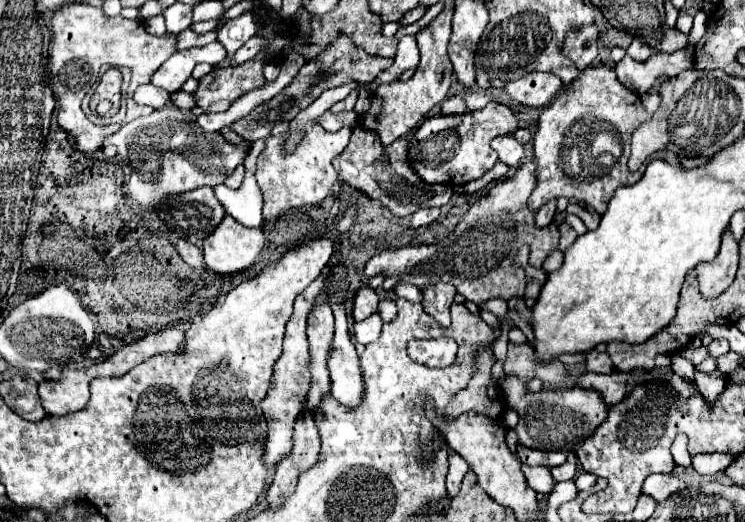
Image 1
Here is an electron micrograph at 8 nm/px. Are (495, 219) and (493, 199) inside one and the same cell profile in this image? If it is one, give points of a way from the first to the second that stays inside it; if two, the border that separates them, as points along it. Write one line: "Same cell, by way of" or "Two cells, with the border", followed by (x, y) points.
Same cell, by way of (494, 209)

